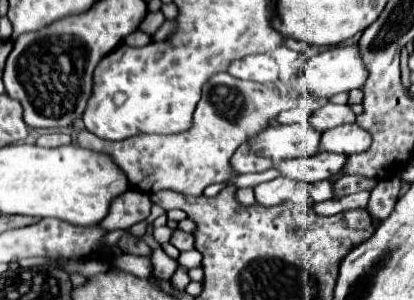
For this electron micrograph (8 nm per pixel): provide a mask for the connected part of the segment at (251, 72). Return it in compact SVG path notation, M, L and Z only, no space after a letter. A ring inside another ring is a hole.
M254 53L242 59L236 59L228 65L228 73L244 79L244 81L254 81L254 83L268 83L278 77L278 67L276 61L266 55L266 53Z

